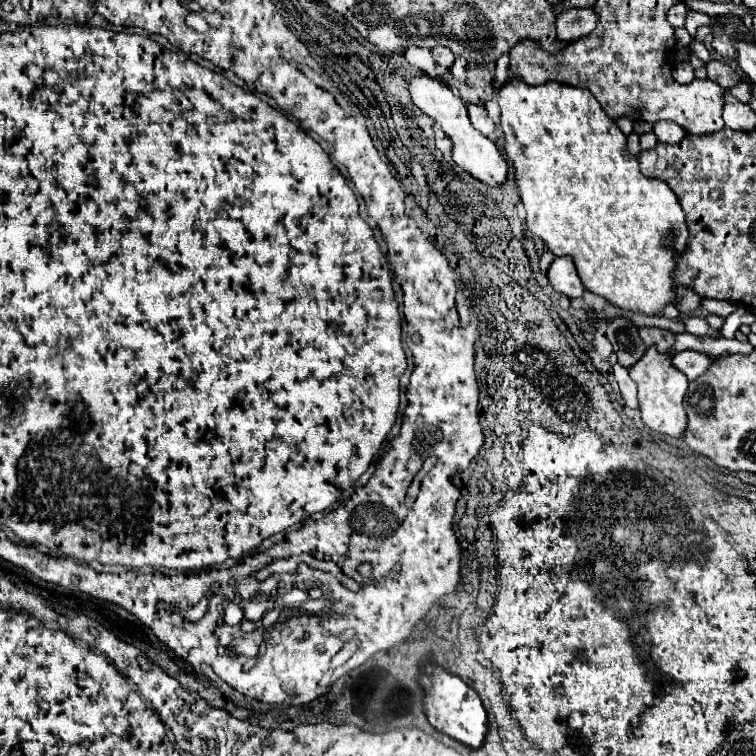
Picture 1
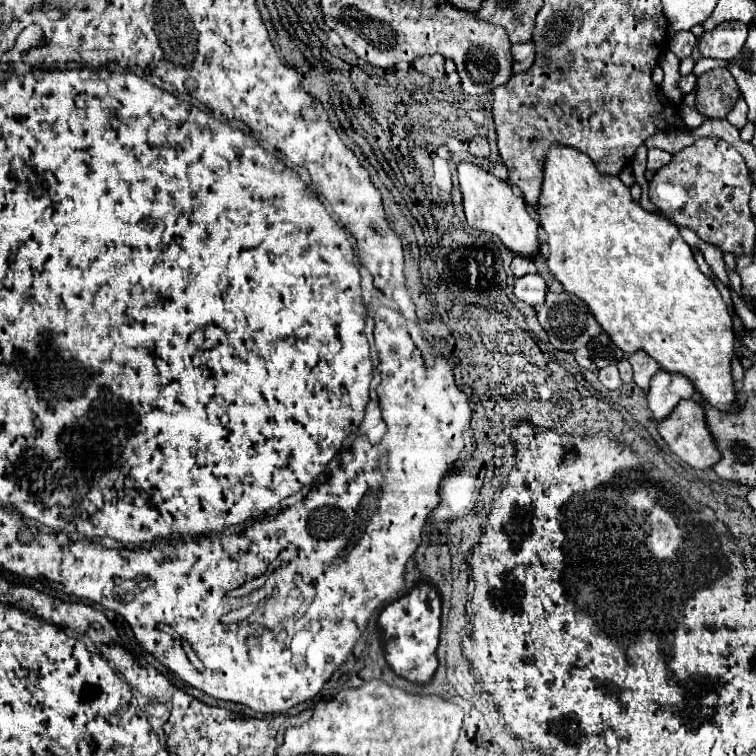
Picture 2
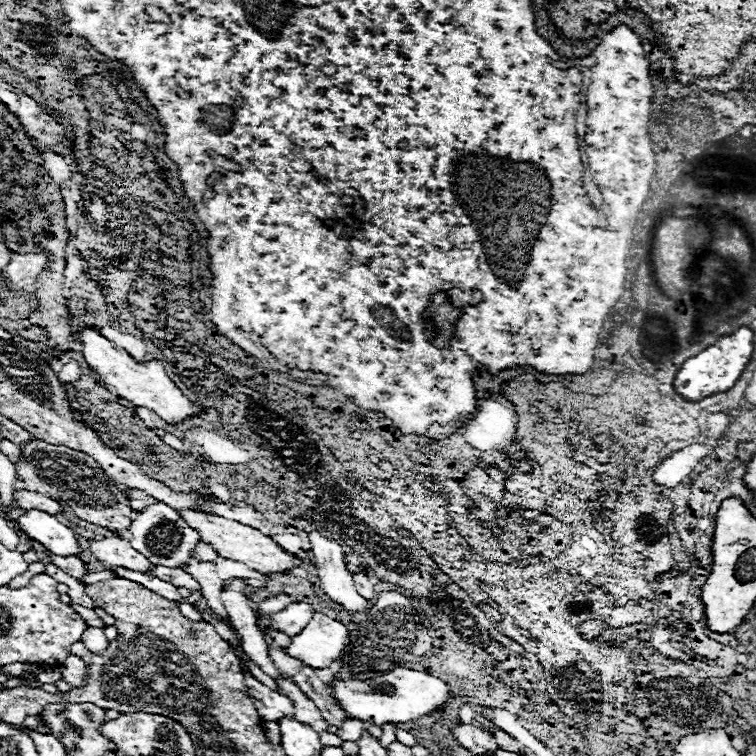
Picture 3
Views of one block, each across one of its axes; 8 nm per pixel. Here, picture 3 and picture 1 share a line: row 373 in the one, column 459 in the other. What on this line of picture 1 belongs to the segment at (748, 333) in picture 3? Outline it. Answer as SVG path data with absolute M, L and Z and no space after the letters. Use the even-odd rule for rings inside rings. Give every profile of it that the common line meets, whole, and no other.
M424 664L420 684L426 690L424 696L424 712L428 716L428 722L442 734L462 742L468 748L480 748L486 742L488 734L488 714L482 706L480 696L476 690L472 690L466 682L462 682L458 676L444 672L438 666Z

